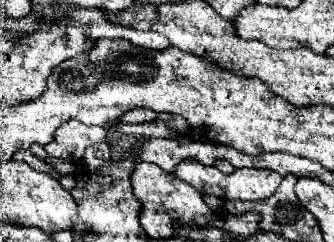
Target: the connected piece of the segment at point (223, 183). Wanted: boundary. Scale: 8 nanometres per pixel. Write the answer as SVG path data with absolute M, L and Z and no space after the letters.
M188 159L176 165L176 177L190 183L204 195L216 195L222 199L240 199L240 201L262 201L270 197L282 181L282 177L276 171L268 171L268 169L236 169L232 175L224 175L216 167L206 169L204 165L198 165L196 161L188 161Z

